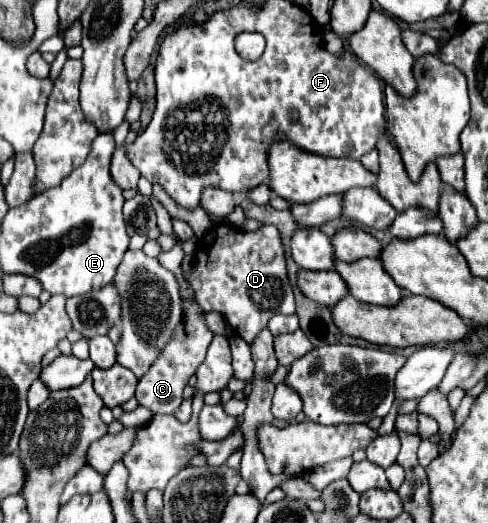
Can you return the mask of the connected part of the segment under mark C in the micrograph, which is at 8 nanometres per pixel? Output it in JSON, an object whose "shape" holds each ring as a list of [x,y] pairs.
{"shape":[[[183,303],[183,321],[175,331],[175,339],[171,339],[171,343],[163,349],[163,355],[159,355],[159,359],[151,365],[147,375],[139,379],[137,393],[135,393],[139,405],[151,409],[153,413],[175,413],[181,407],[183,389],[189,377],[197,371],[197,367],[205,359],[211,339],[213,335],[203,323],[201,307],[197,303]]]}

